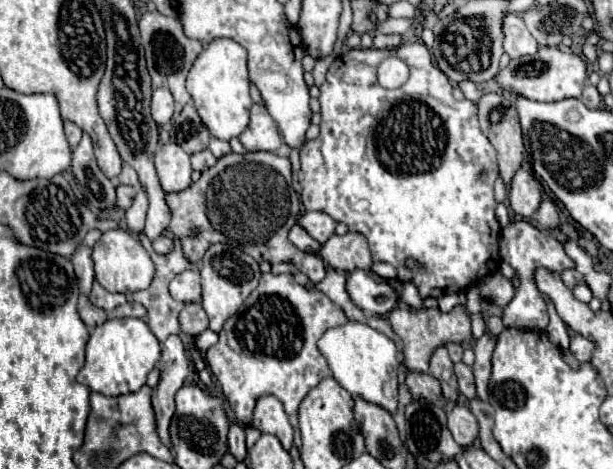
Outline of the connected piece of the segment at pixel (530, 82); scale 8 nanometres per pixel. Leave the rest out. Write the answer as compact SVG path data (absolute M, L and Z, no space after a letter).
M541 47L535 55L517 57L503 71L497 73L497 81L501 87L515 91L517 95L529 97L533 101L561 101L569 97L581 97L585 77L587 77L585 61L579 55L561 51L557 47Z

